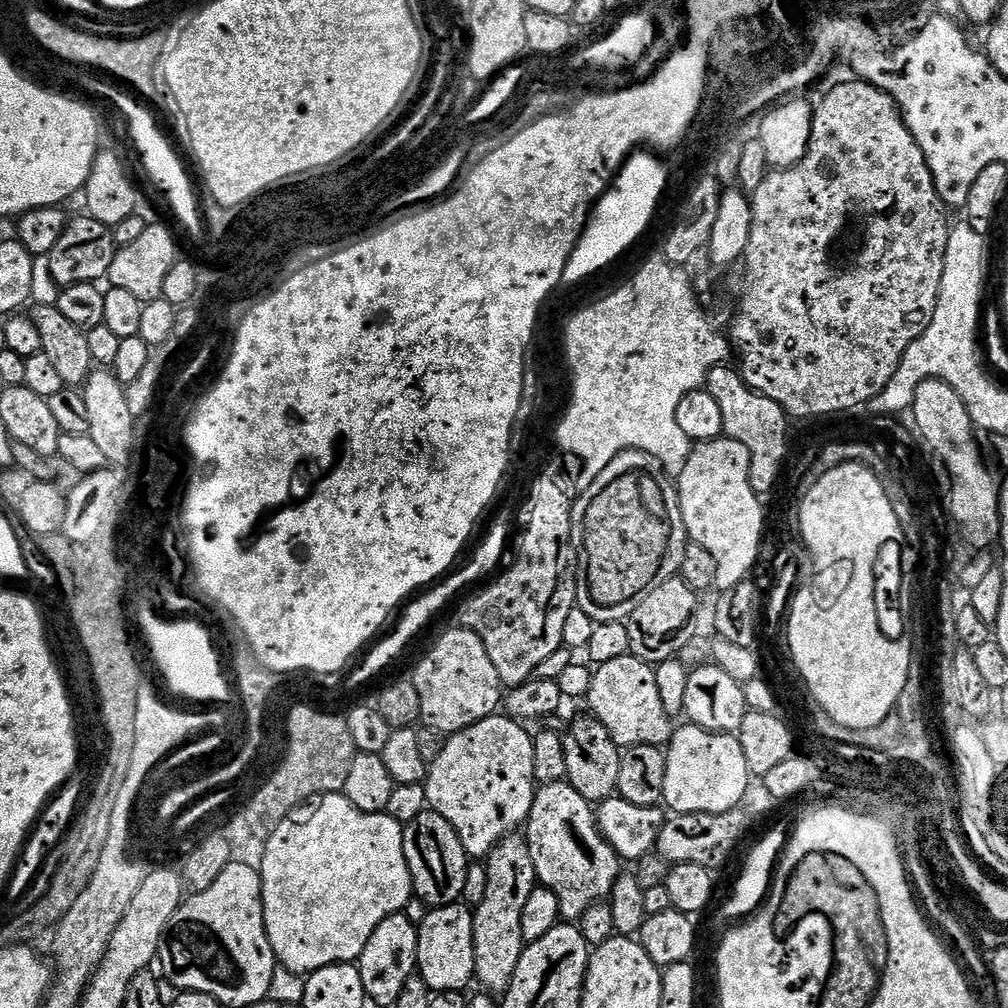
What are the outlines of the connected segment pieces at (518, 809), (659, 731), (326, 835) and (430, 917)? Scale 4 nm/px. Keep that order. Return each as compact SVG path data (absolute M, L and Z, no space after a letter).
M497 714L495 716L488 716L482 722L478 722L474 726L470 726L461 732L453 732L447 737L448 740L444 744L444 749L436 756L436 761L431 761L428 778L424 784L424 789L428 795L428 808L431 811L442 814L442 818L446 818L446 822L450 822L450 826L454 826L454 834L458 834L458 838L462 838L462 846L466 850L466 854L470 858L486 858L494 850L494 846L500 840L505 840L507 836L513 835L519 826L527 825L528 815L530 814L530 806L532 800L536 797L537 785L534 783L534 746L532 745L533 737L528 736L528 732L523 723L517 722L507 714Z
M627 654L599 665L593 671L586 703L587 711L610 730L610 738L621 750L634 746L659 748L672 739L674 720L662 706L656 669L637 656Z
M327 792L324 796L315 797L290 813L280 823L278 830L270 834L270 842L266 842L266 854L262 858L258 871L264 895L264 925L270 946L274 950L279 967L302 977L307 977L331 964L350 964L359 961L362 950L366 950L366 942L370 942L370 934L374 934L374 930L378 930L378 926L386 918L403 913L404 907L414 896L410 866L406 866L404 853L404 825L383 812L366 814L355 808L346 797L338 792Z
M457 902L450 906L433 908L418 925L416 934L416 966L418 974L426 982L433 994L437 992L464 992L467 984L473 983L476 967L474 966L474 912L469 905Z

